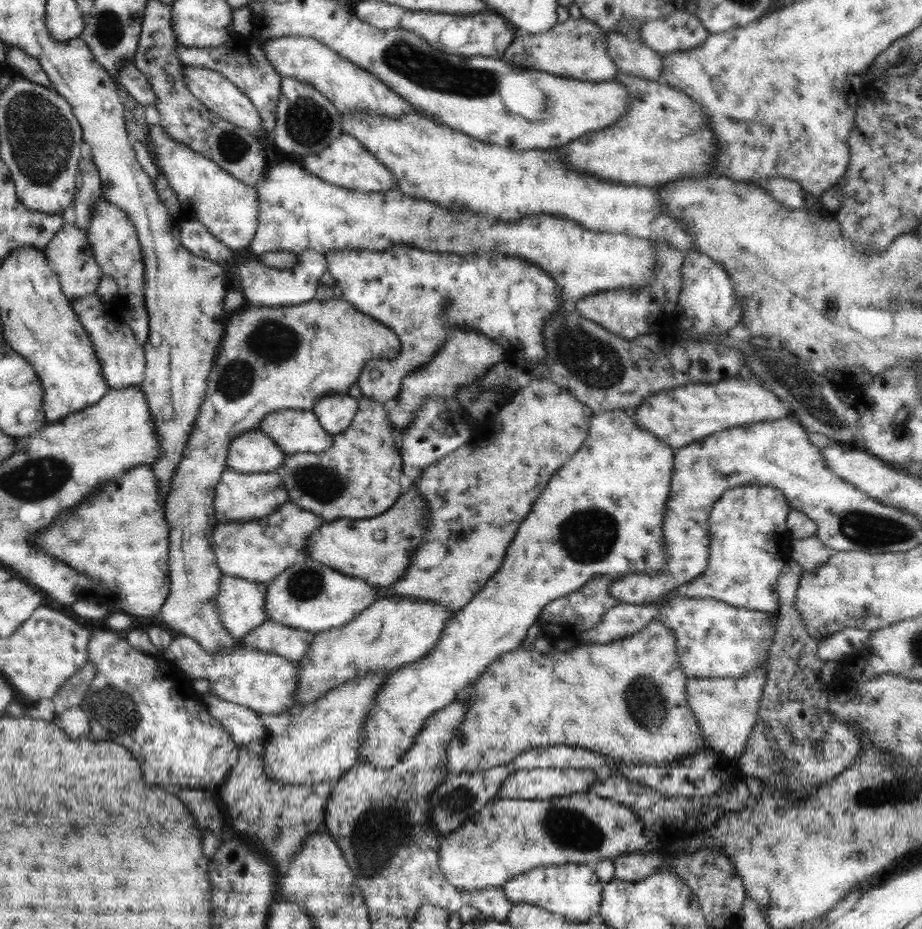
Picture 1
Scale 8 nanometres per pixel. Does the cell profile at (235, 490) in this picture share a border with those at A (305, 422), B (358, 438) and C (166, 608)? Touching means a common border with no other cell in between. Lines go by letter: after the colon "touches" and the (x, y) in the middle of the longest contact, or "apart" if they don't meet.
A: apart
B: touches (282, 484)
C: touches (212, 495)

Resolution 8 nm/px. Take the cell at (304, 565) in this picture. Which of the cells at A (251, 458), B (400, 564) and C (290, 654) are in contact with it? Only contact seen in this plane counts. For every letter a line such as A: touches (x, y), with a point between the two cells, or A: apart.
A: apart
B: touches (339, 571)
C: touches (290, 626)

